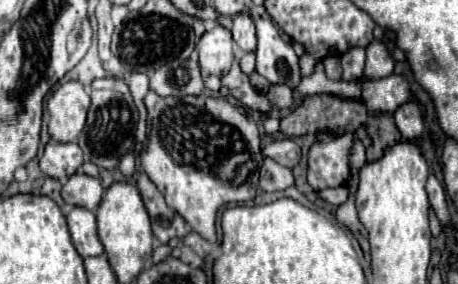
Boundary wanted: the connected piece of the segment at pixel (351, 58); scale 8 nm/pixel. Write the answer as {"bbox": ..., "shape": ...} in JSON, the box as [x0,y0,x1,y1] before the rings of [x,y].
{"bbox":[340,48,366,80],"shape":[[[352,48],[340,58],[342,58],[342,68],[344,68],[344,74],[342,74],[344,80],[360,80],[363,77],[366,61],[364,48]]]}

